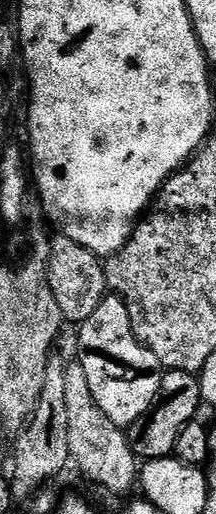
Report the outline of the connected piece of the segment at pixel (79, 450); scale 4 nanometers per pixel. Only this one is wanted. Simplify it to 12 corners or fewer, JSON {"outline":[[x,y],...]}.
{"outline":[[69,361],[71,463],[112,494],[140,464],[127,433],[98,406],[84,366]]}

